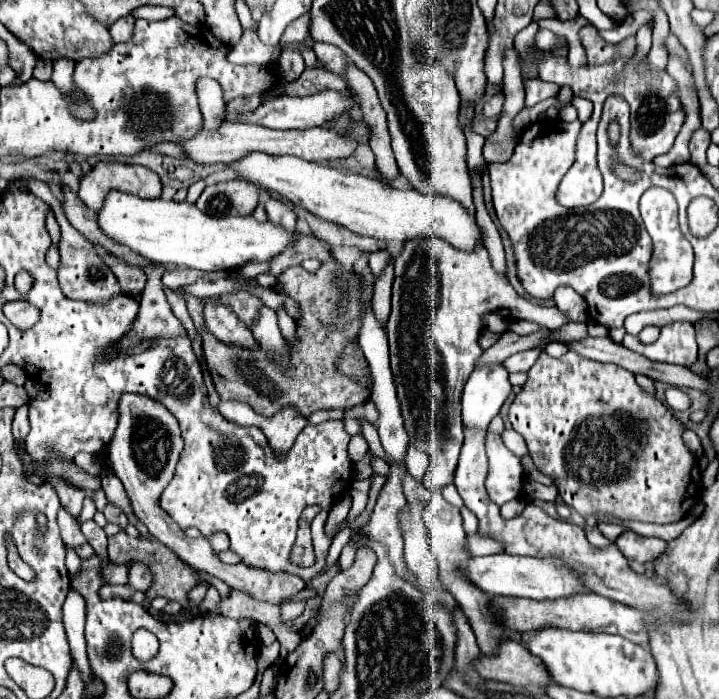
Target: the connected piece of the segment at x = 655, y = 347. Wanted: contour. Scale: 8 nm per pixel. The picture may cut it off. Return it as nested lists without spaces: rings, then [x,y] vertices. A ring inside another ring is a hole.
[[[676,321],[660,328],[660,336],[652,344],[640,344],[640,340],[630,334],[626,334],[622,344],[638,354],[644,354],[654,362],[668,362],[682,366],[694,364],[698,354],[694,325],[686,321]]]

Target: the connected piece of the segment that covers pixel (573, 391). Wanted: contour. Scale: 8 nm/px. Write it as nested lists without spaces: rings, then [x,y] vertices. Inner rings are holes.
[[[568,350],[564,356],[560,358],[552,358],[546,352],[540,354],[538,362],[528,370],[528,382],[524,384],[522,392],[516,394],[510,410],[508,410],[508,420],[512,422],[512,428],[516,432],[520,432],[528,444],[530,456],[536,464],[536,468],[550,476],[562,496],[562,500],[572,506],[580,516],[598,516],[600,512],[606,516],[614,516],[620,520],[636,520],[636,522],[652,522],[652,524],[670,524],[670,522],[678,522],[680,518],[684,518],[688,514],[688,510],[702,498],[702,476],[696,464],[694,454],[686,448],[684,440],[682,440],[682,432],[684,432],[684,424],[674,418],[674,414],[654,396],[648,396],[634,380],[634,374],[624,370],[622,366],[616,364],[604,364],[604,362],[596,362],[596,360],[588,360],[578,356],[576,352]]]

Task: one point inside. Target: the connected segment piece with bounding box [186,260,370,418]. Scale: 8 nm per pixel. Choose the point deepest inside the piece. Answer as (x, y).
(329, 298)

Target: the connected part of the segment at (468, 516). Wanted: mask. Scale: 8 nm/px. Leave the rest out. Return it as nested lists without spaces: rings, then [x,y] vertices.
[[[462,508],[462,519],[463,527],[467,535],[477,532],[478,519],[468,508]]]

